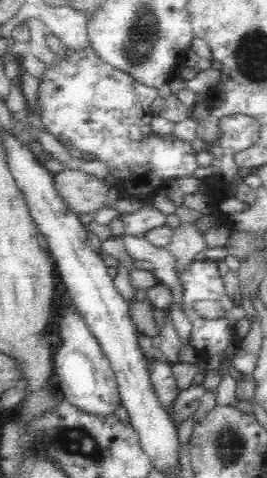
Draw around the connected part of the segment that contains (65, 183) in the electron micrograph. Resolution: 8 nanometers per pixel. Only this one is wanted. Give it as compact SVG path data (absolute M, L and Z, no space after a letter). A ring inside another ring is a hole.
M61 169L53 173L54 186L62 200L76 214L93 214L105 207L109 186L83 169Z

